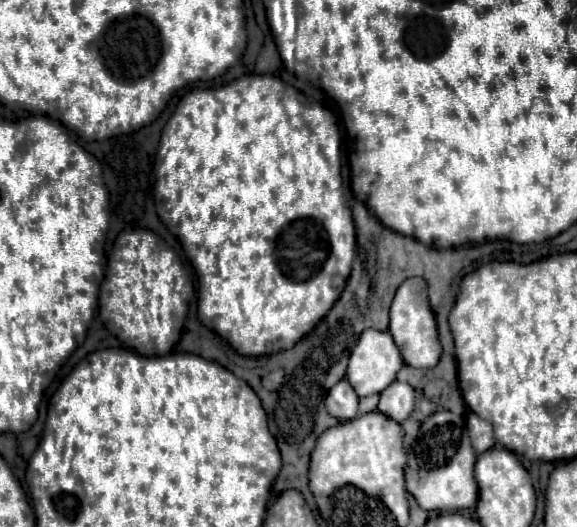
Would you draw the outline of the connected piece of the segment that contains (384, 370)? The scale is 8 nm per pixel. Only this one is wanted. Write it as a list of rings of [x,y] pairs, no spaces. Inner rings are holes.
[[[364,330],[362,338],[358,338],[350,354],[346,378],[354,386],[358,396],[372,396],[372,394],[380,394],[386,386],[390,386],[396,380],[396,374],[402,366],[404,366],[404,360],[400,356],[400,350],[388,332]]]

